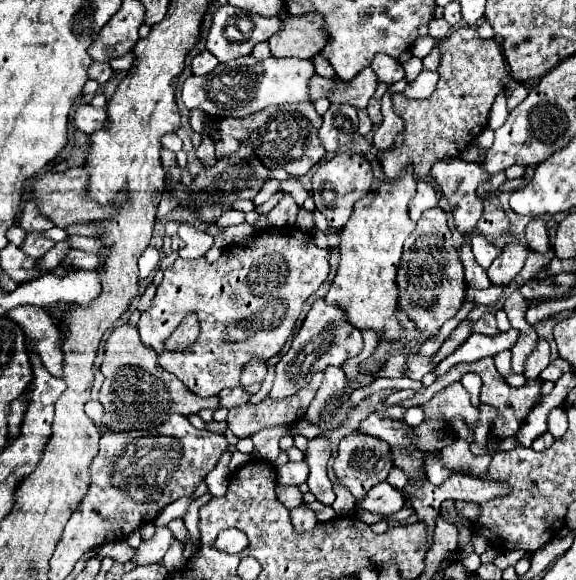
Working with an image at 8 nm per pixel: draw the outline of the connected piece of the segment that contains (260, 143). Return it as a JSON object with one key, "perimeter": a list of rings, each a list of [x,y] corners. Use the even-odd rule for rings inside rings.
{"perimeter":[[[313,102],[303,104],[287,104],[287,106],[269,106],[267,110],[261,110],[259,114],[251,114],[247,118],[227,118],[227,120],[215,120],[219,122],[219,136],[215,140],[215,154],[233,154],[243,142],[243,138],[251,138],[251,144],[255,146],[255,154],[259,154],[261,162],[275,170],[283,168],[289,176],[299,178],[307,174],[313,164],[317,164],[325,156],[325,148],[319,140],[319,128],[321,128],[321,116],[315,112]]]}

